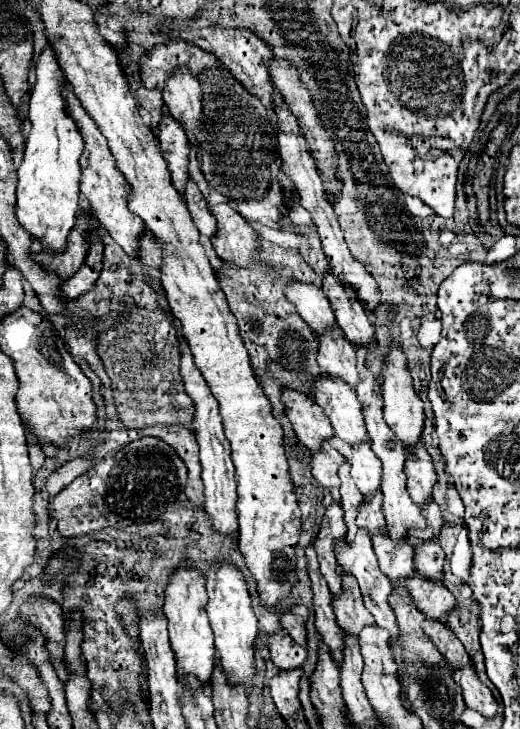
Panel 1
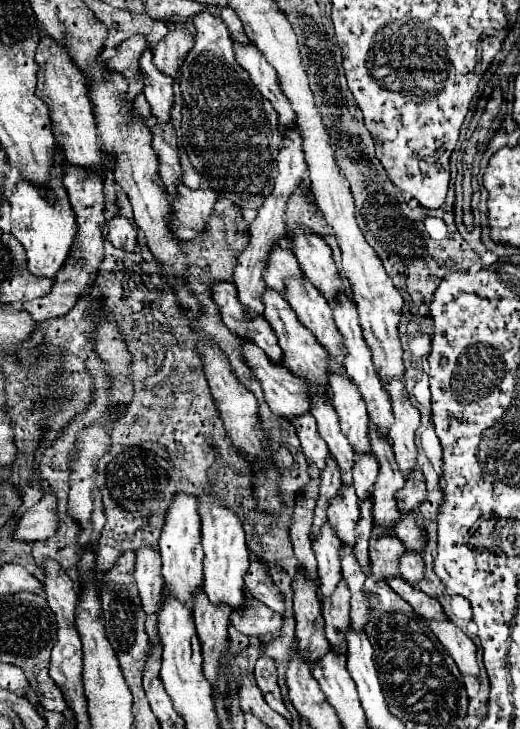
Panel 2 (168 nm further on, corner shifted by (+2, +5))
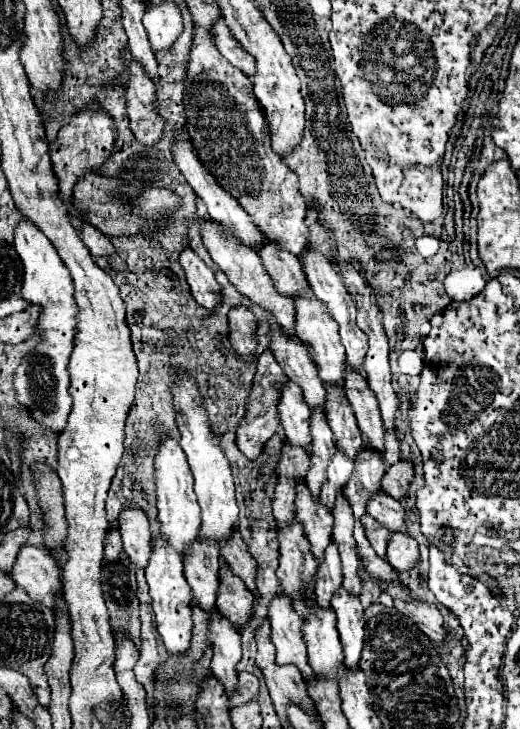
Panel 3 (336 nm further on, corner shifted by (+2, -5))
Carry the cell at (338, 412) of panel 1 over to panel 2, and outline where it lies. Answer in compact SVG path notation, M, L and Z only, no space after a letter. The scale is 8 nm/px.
M266 288L266 292L262 294L262 302L264 302L264 318L270 322L272 330L278 336L280 348L284 350L284 366L300 376L304 382L306 380L314 380L314 384L322 384L324 388L328 388L328 372L326 372L326 350L318 344L318 340L314 338L314 334L298 320L298 316L294 314L292 306L282 298L282 294L278 294L272 288Z

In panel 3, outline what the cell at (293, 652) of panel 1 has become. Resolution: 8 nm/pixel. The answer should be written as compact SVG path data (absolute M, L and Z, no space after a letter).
M222 570L216 608L220 610L222 616L226 616L232 622L232 626L238 632L240 632L240 626L244 626L250 618L254 618L252 602L254 602L254 596L246 588L246 584L240 578L236 578L230 570Z

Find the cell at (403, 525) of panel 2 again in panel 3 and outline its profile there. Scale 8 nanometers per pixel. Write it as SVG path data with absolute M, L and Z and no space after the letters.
M382 492L376 494L368 502L368 514L372 518L376 518L390 532L406 532L406 510L404 510L404 506L398 500L394 500Z

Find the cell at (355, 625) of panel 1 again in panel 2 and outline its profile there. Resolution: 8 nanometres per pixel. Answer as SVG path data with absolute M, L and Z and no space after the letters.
M326 522L320 532L314 536L312 540L312 548L318 560L318 576L322 580L322 594L330 596L330 592L334 592L338 580L342 580L340 574L340 540L336 536L336 532L330 528L330 524Z

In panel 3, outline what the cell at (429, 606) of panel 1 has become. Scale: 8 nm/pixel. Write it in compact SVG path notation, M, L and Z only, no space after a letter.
M390 534L386 560L392 564L394 570L406 572L418 564L418 542L408 534Z

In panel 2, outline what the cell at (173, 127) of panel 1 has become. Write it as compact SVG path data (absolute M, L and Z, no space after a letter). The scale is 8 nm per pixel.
M146 48L140 58L140 74L144 80L144 96L150 102L154 122L170 120L170 106L174 100L172 80L170 76L162 74L152 62L152 50Z

